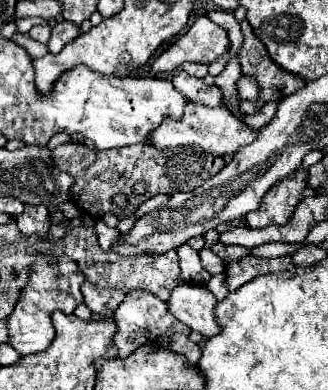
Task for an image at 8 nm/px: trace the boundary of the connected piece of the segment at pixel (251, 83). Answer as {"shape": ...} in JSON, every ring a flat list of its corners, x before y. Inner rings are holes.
{"shape":[[240,75,240,79,236,81,236,91,240,101,258,101,260,99,260,87,258,81,250,75]]}

